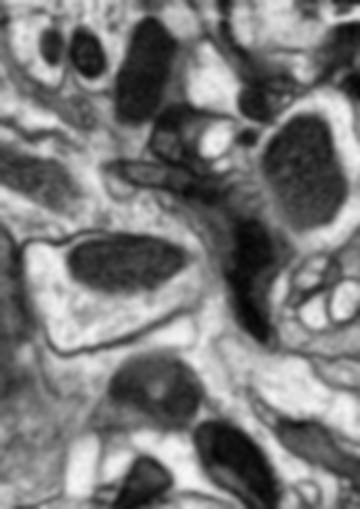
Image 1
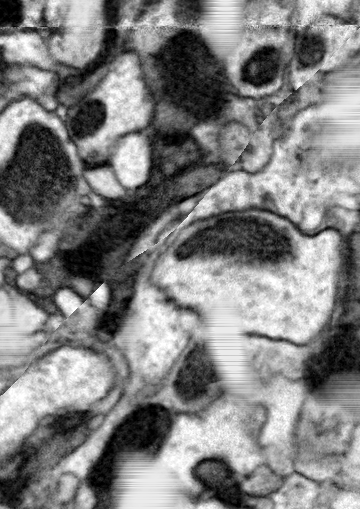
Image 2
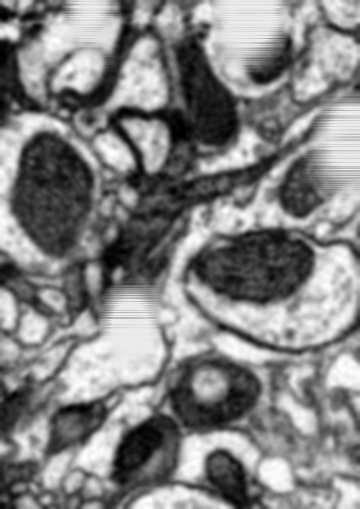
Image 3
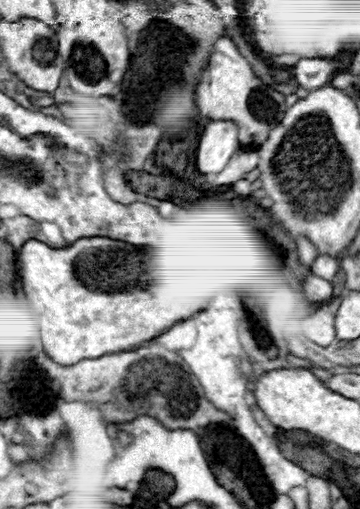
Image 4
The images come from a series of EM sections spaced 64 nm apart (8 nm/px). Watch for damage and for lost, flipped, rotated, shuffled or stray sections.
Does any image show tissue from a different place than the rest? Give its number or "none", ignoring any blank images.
none

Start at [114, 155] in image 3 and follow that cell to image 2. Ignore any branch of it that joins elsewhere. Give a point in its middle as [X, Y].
[132, 157]

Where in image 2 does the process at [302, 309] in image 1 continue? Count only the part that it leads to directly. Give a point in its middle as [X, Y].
[29, 317]

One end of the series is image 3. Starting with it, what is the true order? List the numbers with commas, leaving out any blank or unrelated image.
3, 1, 4, 2

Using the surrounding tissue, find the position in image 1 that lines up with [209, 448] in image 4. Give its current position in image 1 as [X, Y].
[209, 446]

